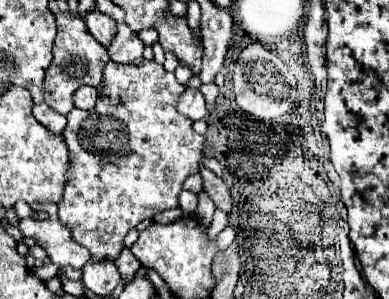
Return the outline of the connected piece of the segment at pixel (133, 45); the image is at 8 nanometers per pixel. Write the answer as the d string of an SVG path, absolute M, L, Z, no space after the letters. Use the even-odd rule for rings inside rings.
M119 23L117 35L113 37L111 45L109 45L109 57L113 61L125 61L125 63L133 63L137 59L143 59L143 41L137 37L137 33L133 33L125 23Z

